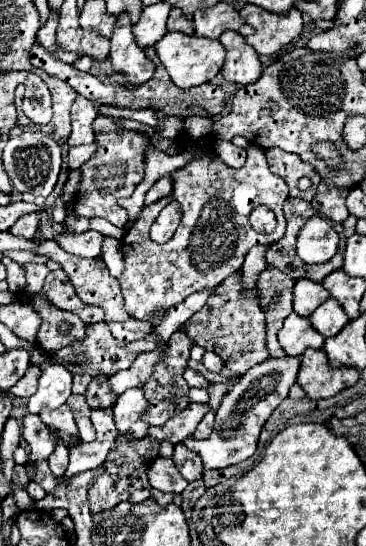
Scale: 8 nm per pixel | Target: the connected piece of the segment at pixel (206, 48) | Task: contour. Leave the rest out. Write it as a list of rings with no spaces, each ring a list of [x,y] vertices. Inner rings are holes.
[[[166,32],[162,36],[162,40],[158,40],[154,44],[154,48],[156,48],[160,62],[168,70],[172,82],[182,90],[210,82],[220,72],[220,68],[224,64],[224,46],[220,44],[220,40],[202,38],[198,34],[188,36],[188,34],[182,34],[182,32]]]

